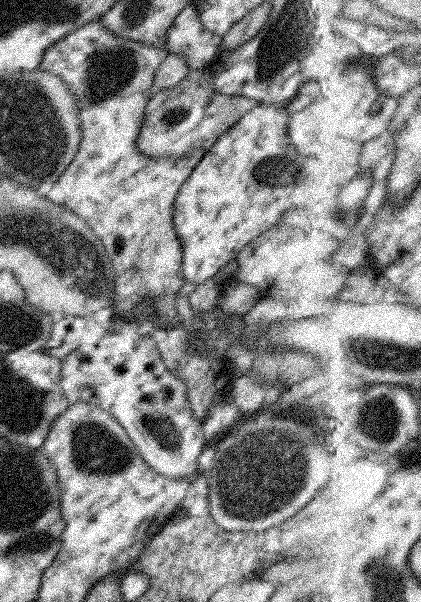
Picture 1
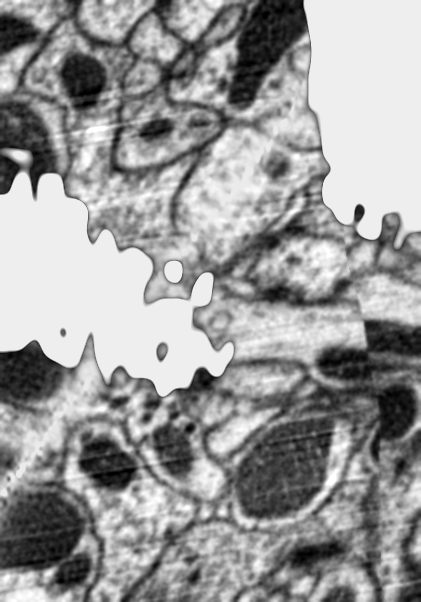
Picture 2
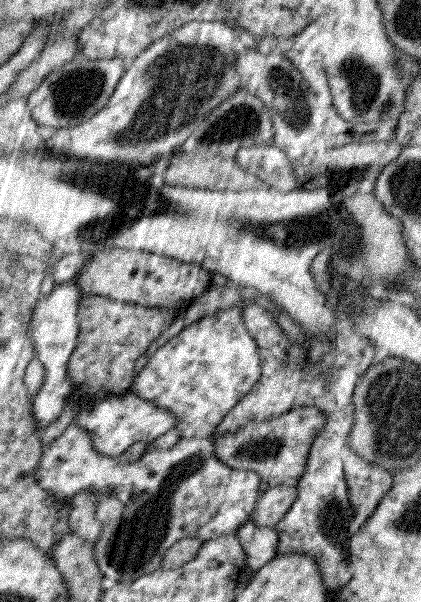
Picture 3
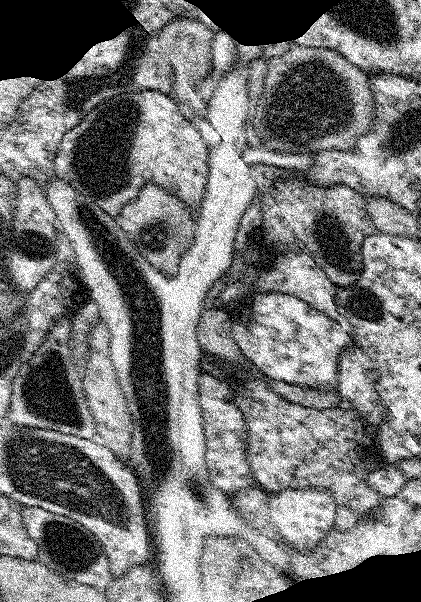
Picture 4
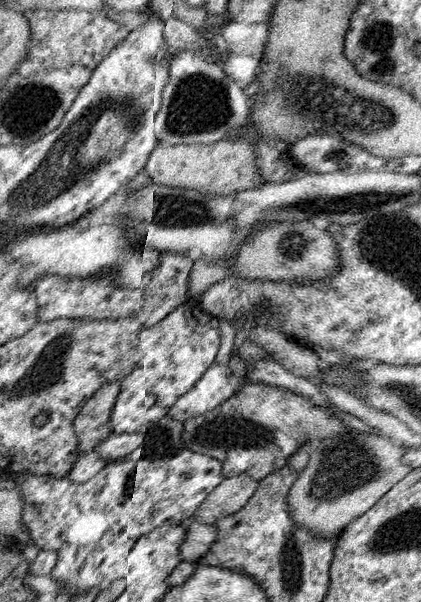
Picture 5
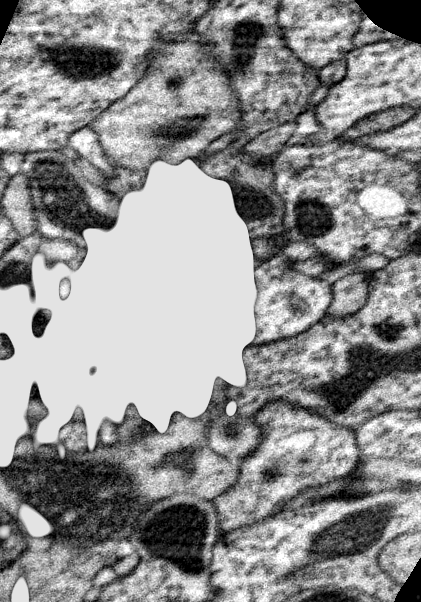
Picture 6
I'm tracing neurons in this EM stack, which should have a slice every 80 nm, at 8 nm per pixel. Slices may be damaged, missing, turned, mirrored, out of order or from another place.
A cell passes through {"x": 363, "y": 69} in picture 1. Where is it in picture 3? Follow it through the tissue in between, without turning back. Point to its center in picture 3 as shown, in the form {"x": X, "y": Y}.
{"x": 115, "y": 422}

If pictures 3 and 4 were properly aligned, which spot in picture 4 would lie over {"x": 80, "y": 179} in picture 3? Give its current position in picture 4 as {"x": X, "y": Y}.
{"x": 149, "y": 517}

